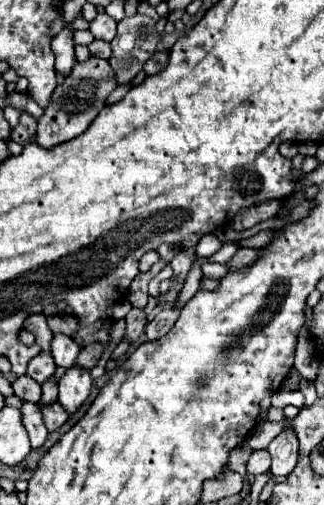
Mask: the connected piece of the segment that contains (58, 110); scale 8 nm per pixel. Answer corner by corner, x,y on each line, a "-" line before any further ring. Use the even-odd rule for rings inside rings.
90,56
86,62
76,62
72,72
64,78
64,82
56,86
50,104
44,108
44,114
38,118
36,142
42,148
52,148
56,144
80,136
90,126
90,122
98,116
98,112
106,106
106,98
116,88
118,88
118,80
114,80
114,70
110,68
108,60

